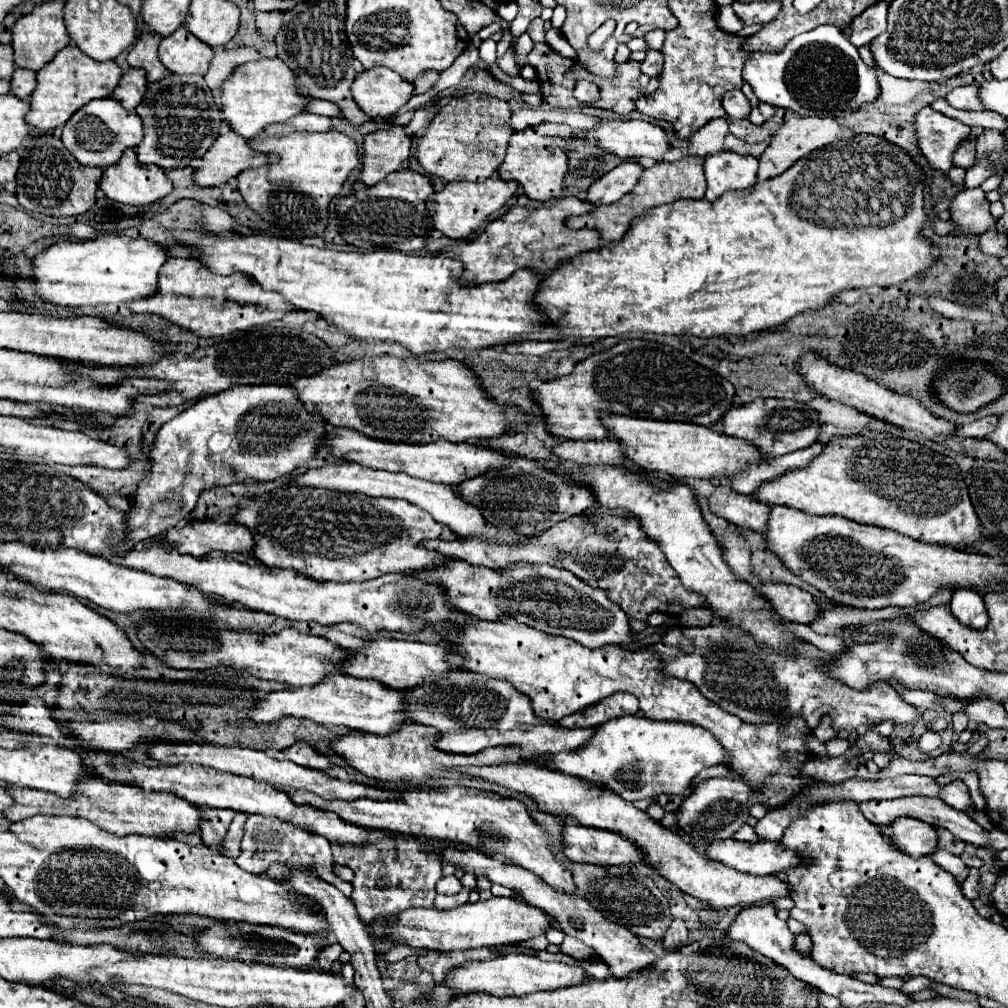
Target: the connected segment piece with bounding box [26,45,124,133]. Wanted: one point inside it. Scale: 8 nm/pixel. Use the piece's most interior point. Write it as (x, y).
(72, 79)

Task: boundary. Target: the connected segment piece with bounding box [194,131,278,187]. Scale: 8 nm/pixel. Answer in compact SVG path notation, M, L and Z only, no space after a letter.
M228 131L226 135L220 135L216 143L206 151L204 165L196 169L194 181L200 187L218 187L232 177L238 177L238 173L246 169L270 165L272 161L278 161L278 155L258 153L250 147L248 139Z

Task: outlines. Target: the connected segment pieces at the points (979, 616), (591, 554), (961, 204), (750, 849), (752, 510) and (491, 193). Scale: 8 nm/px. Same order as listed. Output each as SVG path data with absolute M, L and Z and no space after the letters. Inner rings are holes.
M958 589L958 593L952 595L950 611L962 625L978 631L982 631L990 619L982 595L970 589Z
M594 509L592 513L570 517L544 531L538 541L530 541L526 545L494 547L486 541L468 537L460 537L456 541L426 541L424 545L472 565L510 567L512 563L548 563L568 569L588 585L606 589L608 597L634 619L646 621L654 611L678 615L682 609L696 607L700 603L696 593L684 589L678 573L670 567L658 545L640 531L638 521L632 517L628 519L628 515L620 511Z
M980 187L962 189L950 203L952 221L960 225L956 233L984 233L994 225L990 215L990 203Z
M736 839L710 841L710 845L706 845L704 849L704 855L710 857L712 861L720 861L736 871L752 875L780 873L786 867L798 865L798 855L794 851L772 841L758 843L744 843Z
M718 485L716 491L708 497L708 505L716 517L726 519L742 529L752 529L758 533L766 531L770 505L750 495L736 493L730 485Z
M490 177L482 183L448 183L442 191L434 193L426 199L426 207L434 219L434 227L442 231L446 237L452 239L470 239L476 229L490 217L494 211L498 211L518 189L516 181L502 181L498 177Z

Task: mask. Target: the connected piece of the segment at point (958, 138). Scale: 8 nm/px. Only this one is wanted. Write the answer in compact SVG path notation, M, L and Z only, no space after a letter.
M924 107L914 123L922 153L928 157L934 169L948 173L952 155L956 153L960 143L970 137L970 127L930 107Z

